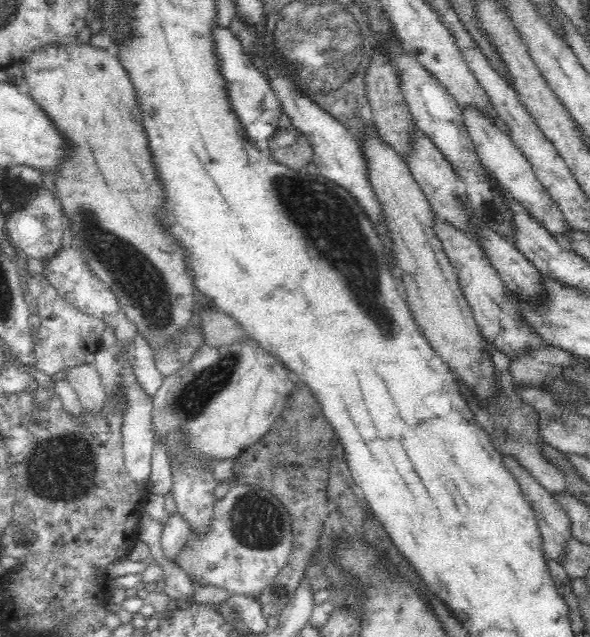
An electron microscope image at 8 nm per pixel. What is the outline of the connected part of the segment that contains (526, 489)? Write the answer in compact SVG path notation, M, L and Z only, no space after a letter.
M504 455L502 460L504 466L514 475L514 478L520 485L526 501L534 509L538 527L540 527L540 533L542 533L542 539L544 539L544 546L542 546L544 556L547 560L562 565L562 558L568 552L568 542L574 538L572 527L570 527L570 518L568 518L566 510L559 504L559 500L555 500L555 496L551 492L548 492L516 458L512 457L512 455Z

